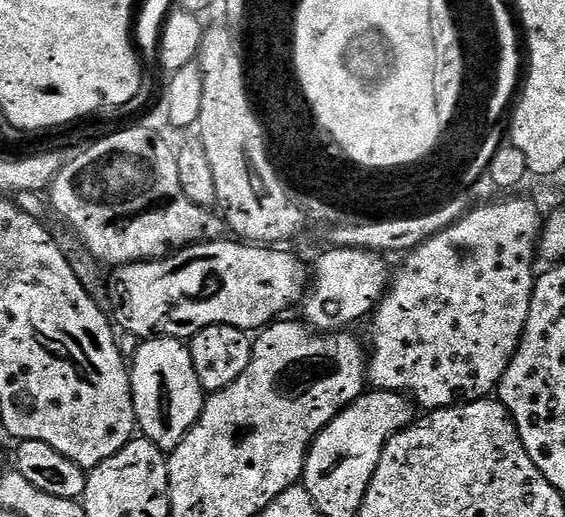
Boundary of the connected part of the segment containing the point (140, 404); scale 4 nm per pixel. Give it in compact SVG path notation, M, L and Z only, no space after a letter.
M150 337L142 340L141 345L131 357L129 369L129 386L133 392L133 416L140 436L147 438L155 447L163 451L172 451L189 434L191 427L201 418L201 408L205 406L207 394L199 383L199 375L195 375L195 367L191 363L188 344L176 337Z

